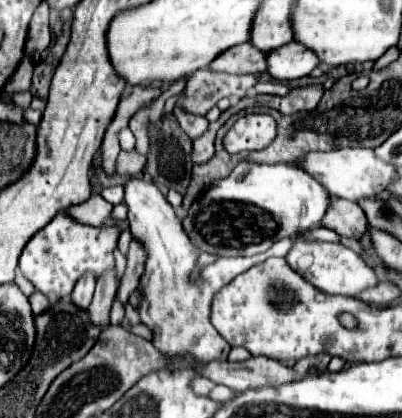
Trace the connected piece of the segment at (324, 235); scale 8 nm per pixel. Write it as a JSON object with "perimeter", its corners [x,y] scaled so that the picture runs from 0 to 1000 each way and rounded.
{"perimeter":[[[789,541],[784,550],[774,550],[764,560],[769,569],[784,569],[784,574],[818,574],[818,579],[848,579],[848,565],[838,565],[828,550],[813,550],[803,541]]]}

